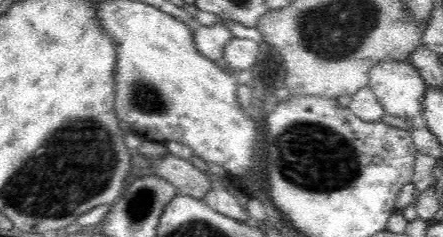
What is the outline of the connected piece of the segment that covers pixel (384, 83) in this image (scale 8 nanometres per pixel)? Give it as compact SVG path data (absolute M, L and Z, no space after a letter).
M383 60L370 72L368 86L373 90L377 100L383 105L386 114L411 120L414 126L422 122L423 96L425 96L426 83L415 66L409 61Z

